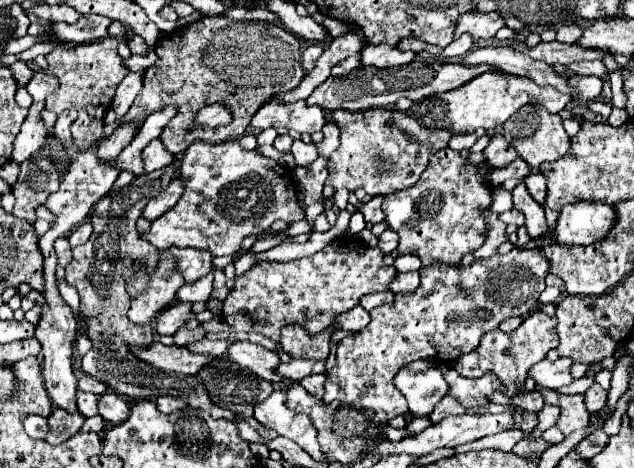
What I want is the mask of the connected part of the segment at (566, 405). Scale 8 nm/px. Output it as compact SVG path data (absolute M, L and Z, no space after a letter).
M537 388L535 392L543 396L545 404L559 406L561 414L557 418L557 428L563 432L563 436L569 436L573 430L585 428L589 422L589 410L585 408L585 398L583 394L559 394L557 390L551 388Z

